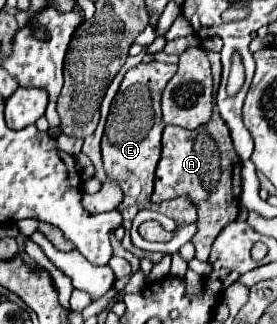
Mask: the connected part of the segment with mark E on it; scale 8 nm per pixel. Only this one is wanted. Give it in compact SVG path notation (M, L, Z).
M147 63L147 65L137 65L129 69L123 77L123 83L111 103L111 111L105 123L105 133L101 139L101 153L105 155L105 167L107 175L117 177L117 185L123 191L123 201L119 203L117 211L123 217L123 227L125 227L125 239L121 241L125 249L129 249L133 255L139 259L147 257L151 263L159 263L163 253L147 252L137 249L131 239L129 239L129 229L133 217L141 209L155 209L167 217L174 219L178 225L189 225L197 219L197 213L193 211L193 205L189 199L173 199L173 201L163 201L159 205L153 205L149 201L149 195L153 191L153 179L155 179L155 167L161 155L161 133L163 133L163 119L161 119L161 93L167 81L175 75L177 67L175 65L165 65L165 63Z

